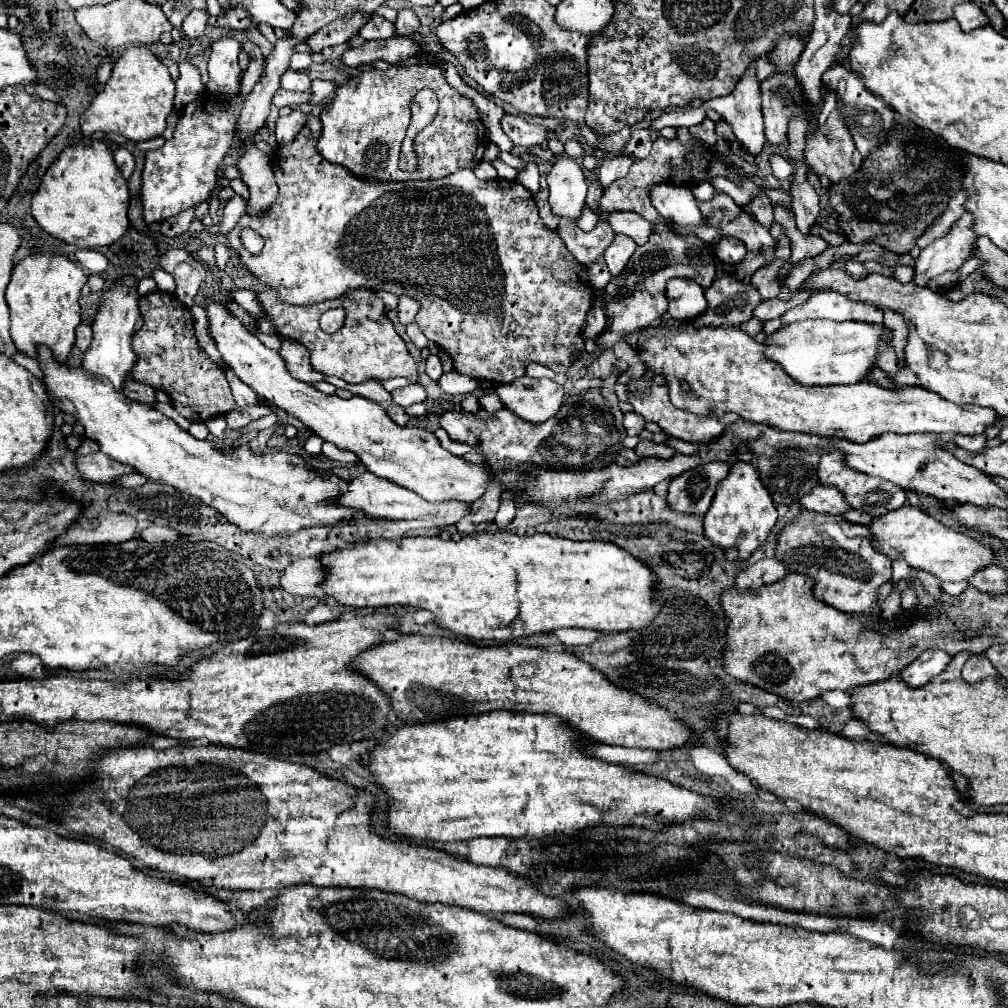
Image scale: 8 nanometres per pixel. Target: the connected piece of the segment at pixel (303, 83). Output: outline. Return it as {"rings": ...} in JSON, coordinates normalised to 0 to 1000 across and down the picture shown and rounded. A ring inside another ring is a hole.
{"rings":[[[286,67],[286,71],[280,73],[278,77],[278,87],[292,87],[292,89],[306,89],[308,87],[308,77],[302,71]]]}

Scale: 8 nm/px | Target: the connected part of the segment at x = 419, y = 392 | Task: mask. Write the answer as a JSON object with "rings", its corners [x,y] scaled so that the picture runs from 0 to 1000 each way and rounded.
{"rings":[[[407,381],[403,385],[397,385],[397,387],[391,387],[389,389],[389,397],[399,403],[399,405],[405,405],[409,401],[415,401],[415,399],[421,399],[423,397],[423,387],[419,381]]]}

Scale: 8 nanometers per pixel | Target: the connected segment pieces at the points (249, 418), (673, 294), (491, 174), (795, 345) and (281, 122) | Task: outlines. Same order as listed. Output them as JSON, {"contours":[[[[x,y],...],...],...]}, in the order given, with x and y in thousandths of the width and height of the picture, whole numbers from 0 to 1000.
{"contours":[[[[264,401],[234,405],[234,407],[230,407],[230,409],[224,411],[224,423],[226,423],[228,427],[238,427],[240,423],[244,423],[244,421],[256,417],[256,415],[260,415],[260,413],[264,413],[264,411],[268,411],[268,409],[270,409],[270,407],[268,407],[268,403],[264,403]]],[[[669,276],[661,284],[663,294],[663,313],[669,317],[688,317],[698,312],[700,308],[700,294],[698,288],[688,282],[688,278],[681,276]]],[[[476,161],[472,167],[470,167],[470,173],[476,177],[476,179],[490,179],[492,177],[492,167],[484,161]]],[[[800,317],[782,321],[768,329],[760,337],[760,353],[768,355],[782,373],[800,383],[823,383],[823,381],[849,381],[859,377],[863,365],[869,365],[871,345],[875,335],[885,341],[885,327],[877,321],[863,319],[823,319],[823,317]]],[[[290,109],[286,115],[278,115],[274,119],[274,125],[272,125],[272,131],[274,131],[274,137],[276,141],[284,143],[288,141],[290,135],[296,133],[296,129],[300,129],[300,125],[304,123],[304,113],[298,111],[298,109]]]]}

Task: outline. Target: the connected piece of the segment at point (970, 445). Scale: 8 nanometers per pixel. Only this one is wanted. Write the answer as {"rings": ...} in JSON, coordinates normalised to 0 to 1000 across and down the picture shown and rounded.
{"rings":[[[968,431],[968,433],[946,433],[944,435],[946,440],[954,446],[962,446],[962,448],[972,448],[978,440],[978,433],[976,431]]]}

